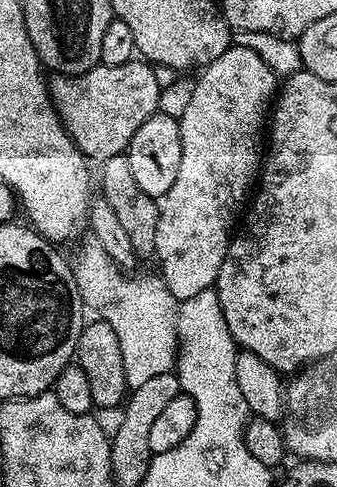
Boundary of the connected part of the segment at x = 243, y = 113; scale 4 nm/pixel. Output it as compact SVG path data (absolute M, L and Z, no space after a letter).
M231 45L224 53L220 53L216 61L201 68L199 75L202 76L194 79L189 104L178 120L182 150L180 170L176 173L176 181L172 181L172 189L168 189L168 193L162 196L158 203L154 246L154 255L162 266L160 278L166 283L172 296L179 301L196 297L196 293L209 291L218 282L220 265L224 261L227 249L230 248L232 232L260 175L260 164L264 159L263 131L267 126L268 112L276 95L275 73L268 69L268 65L264 65L260 53L252 53L252 49L244 49L237 45Z

